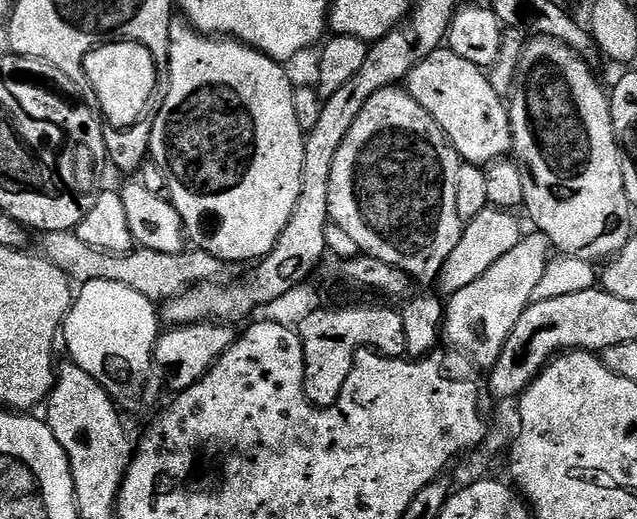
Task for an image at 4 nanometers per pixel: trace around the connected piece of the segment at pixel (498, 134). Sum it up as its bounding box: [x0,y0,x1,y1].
[407,48,513,168]

